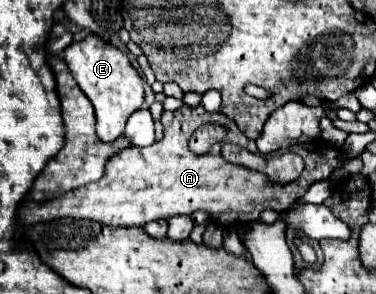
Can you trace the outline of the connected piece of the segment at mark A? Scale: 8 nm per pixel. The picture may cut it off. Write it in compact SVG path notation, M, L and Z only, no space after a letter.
M199 105L195 109L183 107L179 111L163 111L160 121L163 123L161 141L143 149L123 149L107 161L105 173L99 181L73 189L63 197L43 203L29 199L23 201L17 209L17 221L23 225L35 225L71 217L99 221L109 227L145 227L149 221L169 219L175 215L191 215L193 211L201 209L213 219L213 223L235 227L239 223L255 221L259 207L271 207L265 205L265 187L269 187L269 179L263 173L227 163L219 153L221 145L211 147L211 151L205 155L193 155L187 147L195 127L209 121L229 123L227 117L223 117L219 111L207 113Z

